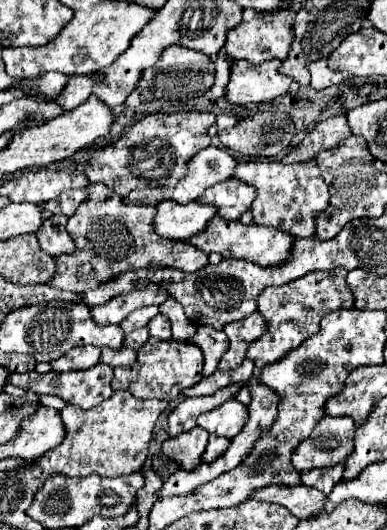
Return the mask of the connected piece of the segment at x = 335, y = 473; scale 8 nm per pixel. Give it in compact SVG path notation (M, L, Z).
M340 464L336 468L314 468L312 472L302 472L302 484L328 494L332 492L334 484L340 482L342 472L344 468L340 468Z

